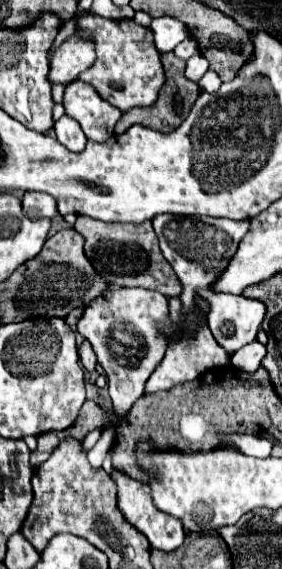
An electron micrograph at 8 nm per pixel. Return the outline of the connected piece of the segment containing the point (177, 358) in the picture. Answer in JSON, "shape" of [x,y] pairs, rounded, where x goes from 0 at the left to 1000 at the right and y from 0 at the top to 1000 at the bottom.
{"shape":[[[727,573],[720,580],[706,576],[691,587],[649,587],[649,591],[635,594],[635,601],[613,601],[613,605],[592,612],[585,629],[564,636],[564,643],[550,647],[550,654],[543,654],[535,664],[521,668],[514,689],[521,689],[521,692],[543,692],[543,689],[571,689],[571,685],[606,685],[606,682],[628,678],[628,675],[691,668],[706,657],[720,657],[720,654],[741,650],[741,647],[791,643],[798,636],[812,636],[805,629],[812,629],[812,622],[762,601],[762,594],[748,591],[748,580],[741,580],[734,573]]]}

